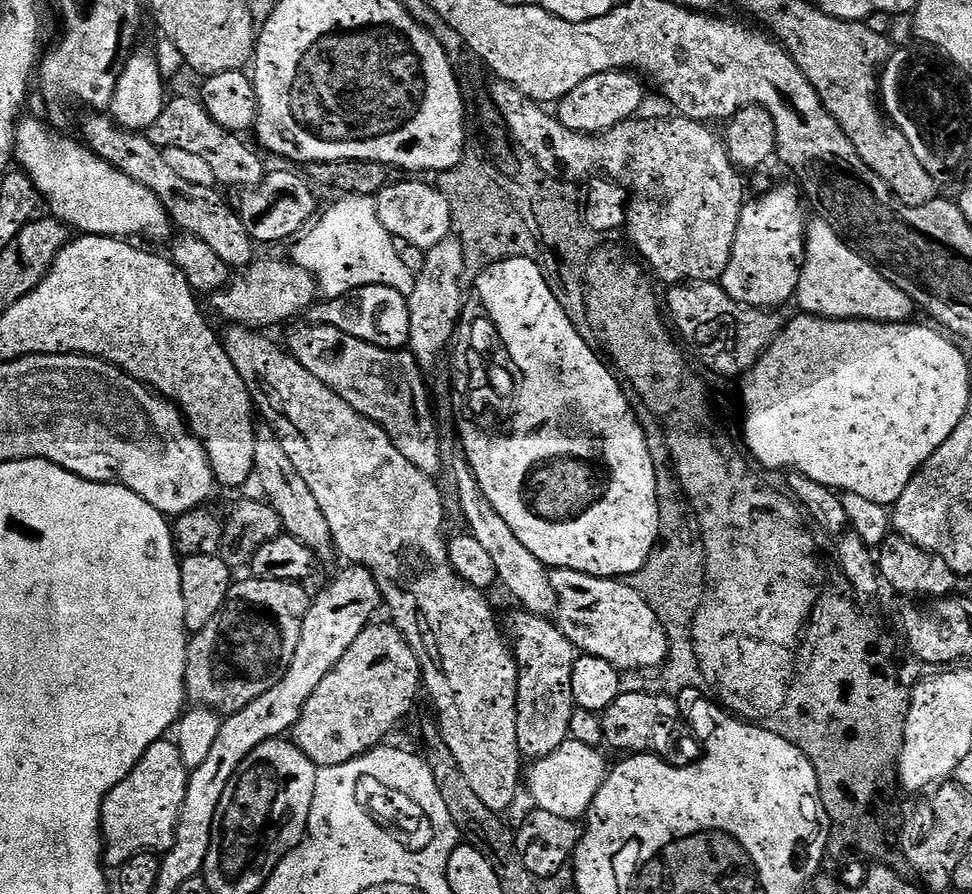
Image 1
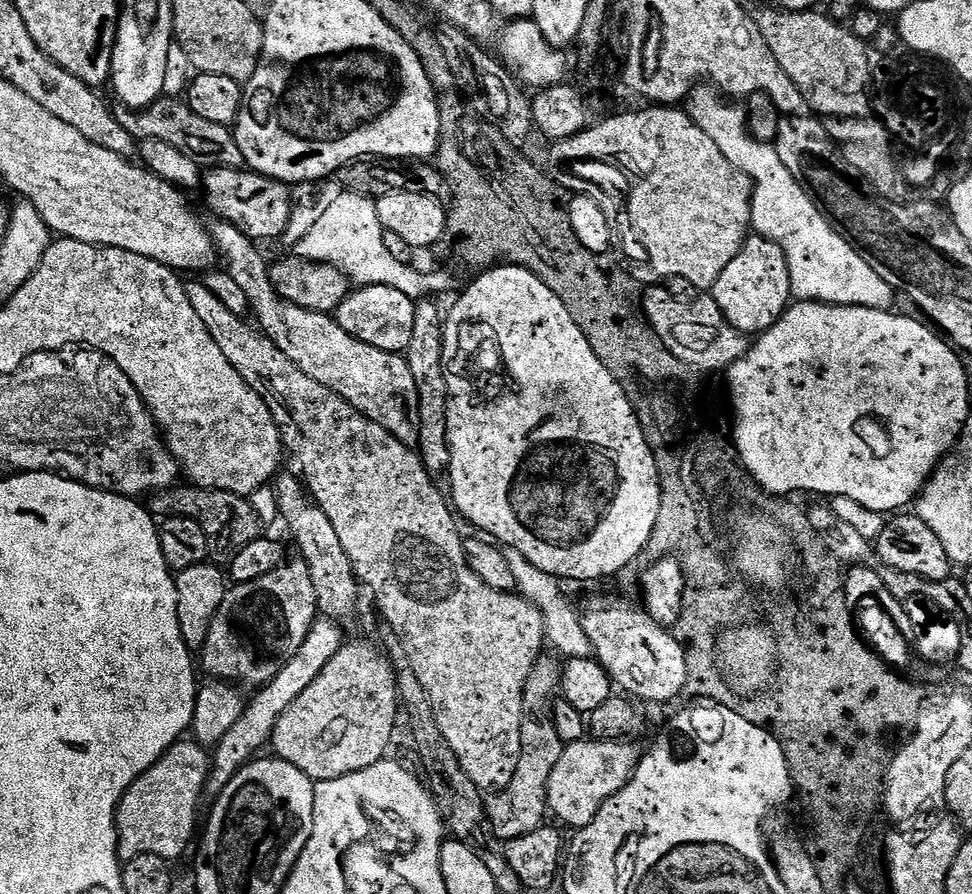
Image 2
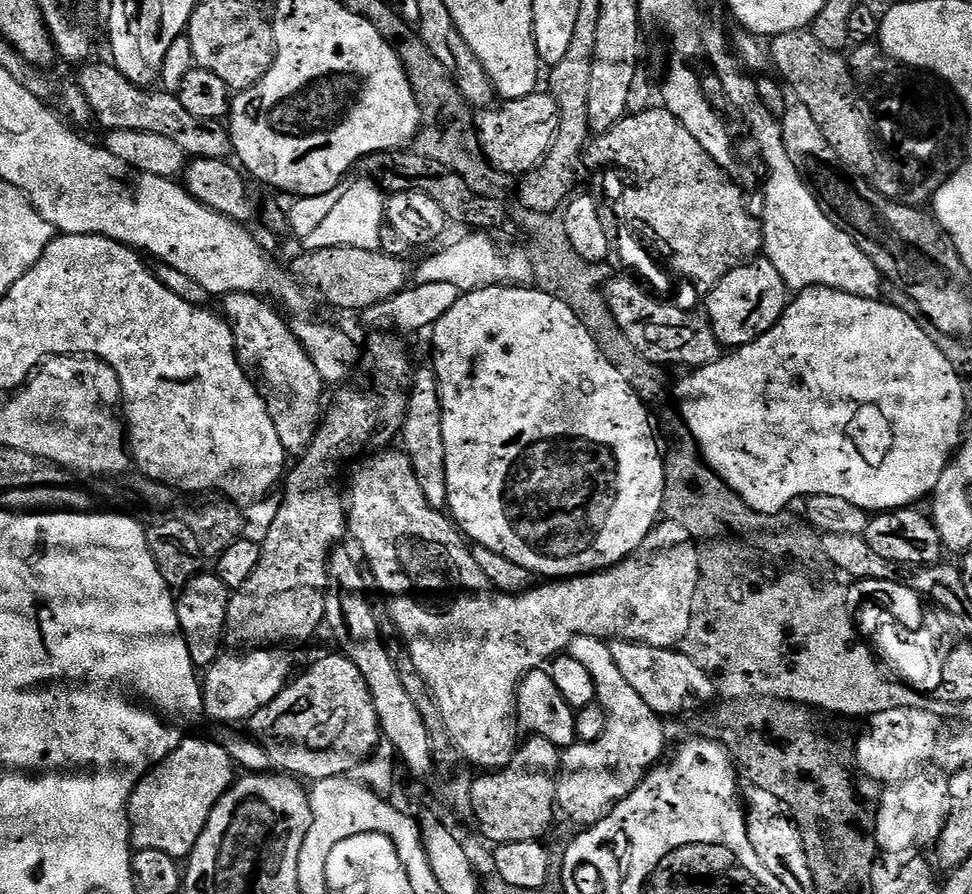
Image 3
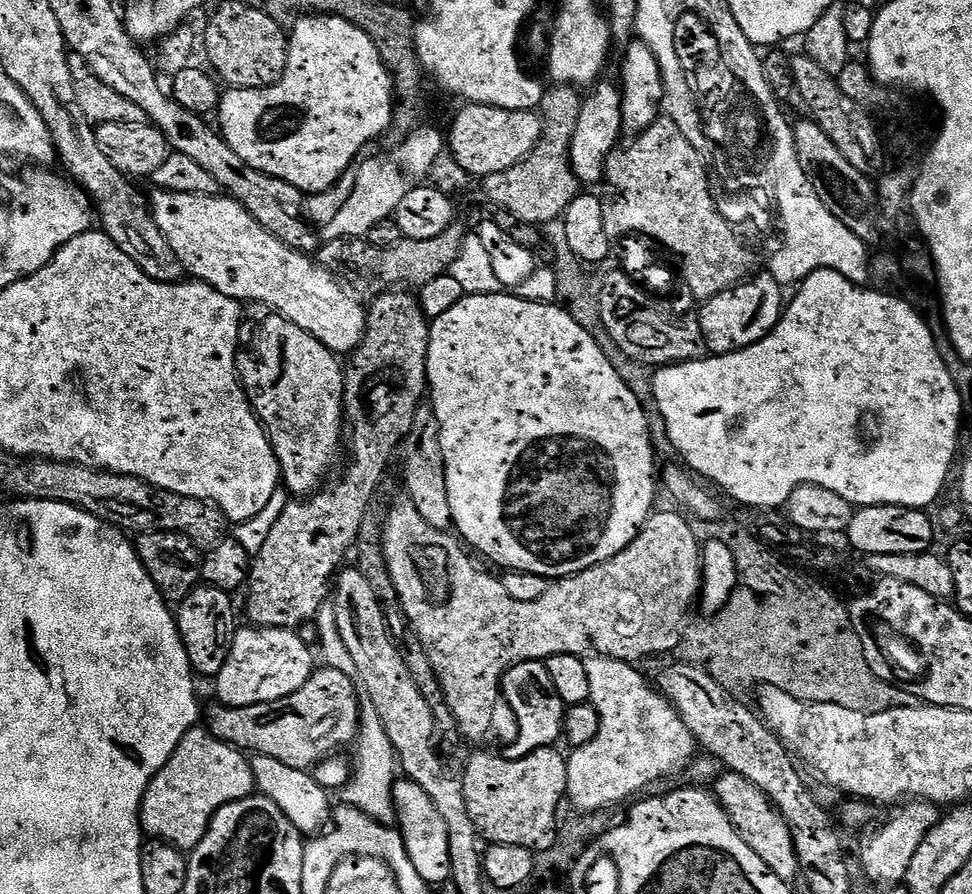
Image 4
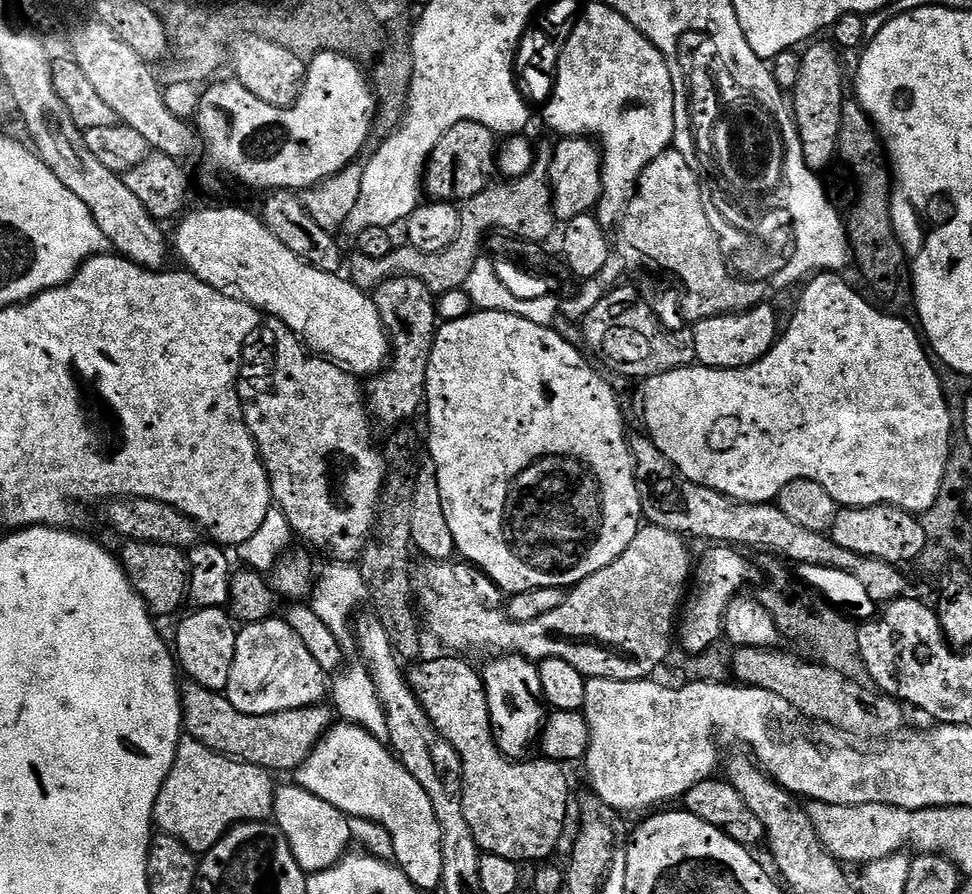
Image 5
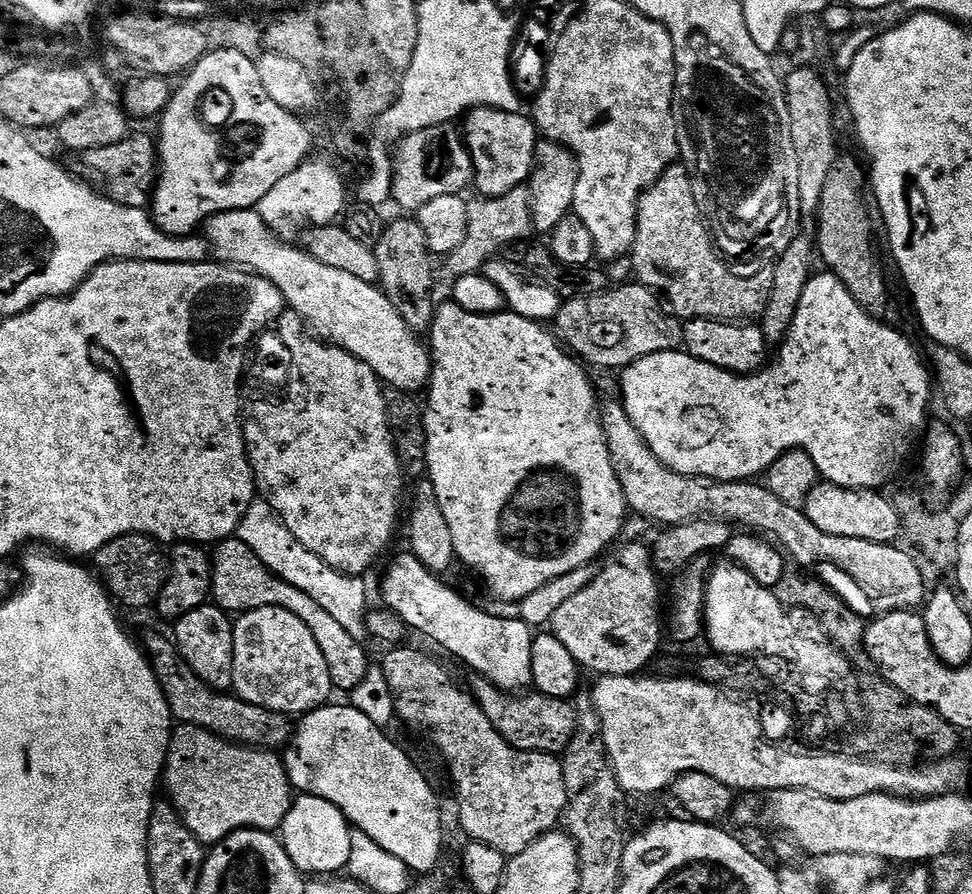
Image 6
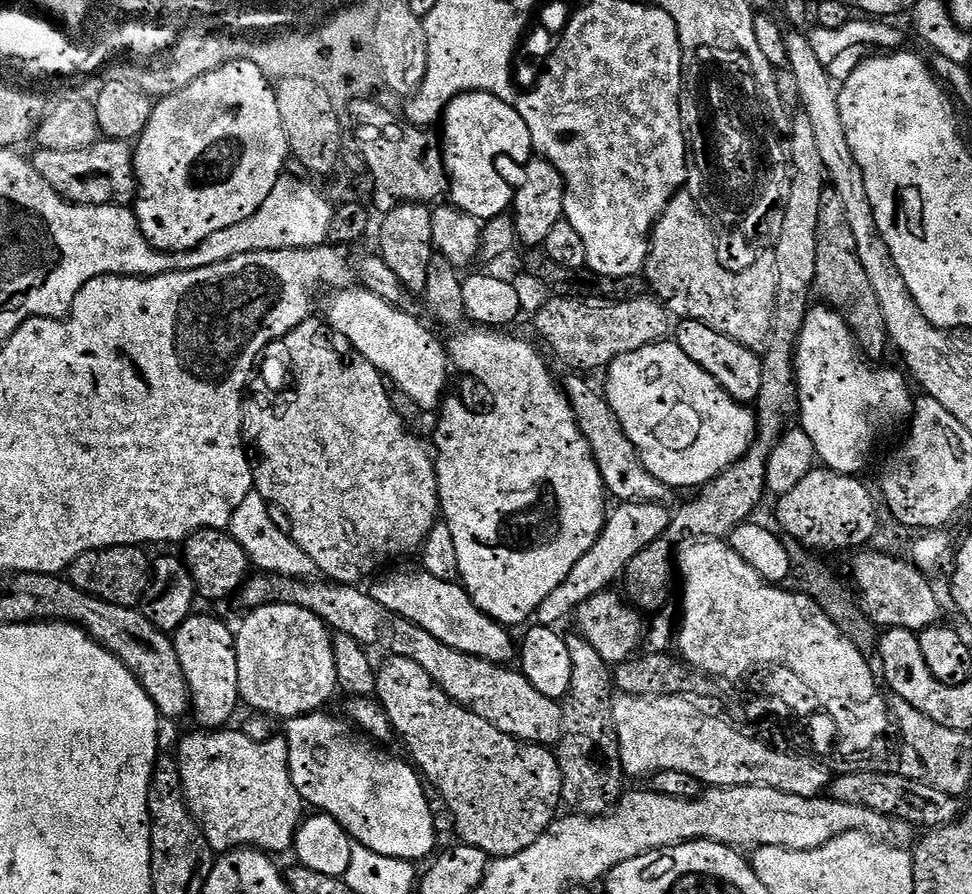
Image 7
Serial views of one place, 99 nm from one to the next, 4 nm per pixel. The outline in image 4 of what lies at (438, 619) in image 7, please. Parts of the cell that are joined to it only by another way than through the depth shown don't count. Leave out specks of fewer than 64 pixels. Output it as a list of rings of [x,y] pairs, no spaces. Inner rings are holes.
[[[527,660],[508,669],[504,673],[502,700],[516,715],[516,741],[502,752],[507,760],[517,760],[539,748],[553,747],[555,740],[561,739],[566,706],[562,698],[558,698],[558,690],[554,690],[545,661]]]

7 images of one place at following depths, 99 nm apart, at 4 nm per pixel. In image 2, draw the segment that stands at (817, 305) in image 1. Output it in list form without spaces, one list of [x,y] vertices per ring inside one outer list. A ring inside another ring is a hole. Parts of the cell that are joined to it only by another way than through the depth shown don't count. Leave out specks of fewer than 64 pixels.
[[[697,86],[686,101],[686,111],[698,130],[704,131],[714,141],[714,146],[726,154],[726,162],[751,178],[754,185],[752,228],[755,235],[765,236],[782,246],[790,270],[793,297],[797,301],[813,300],[819,304],[891,309],[894,289],[870,270],[870,262],[853,250],[846,238],[837,234],[821,205],[797,182],[794,174],[786,170],[782,158],[778,158],[775,143],[764,144],[753,138],[748,130],[747,111],[741,105],[739,108],[736,102],[724,108],[723,102],[719,91]]]

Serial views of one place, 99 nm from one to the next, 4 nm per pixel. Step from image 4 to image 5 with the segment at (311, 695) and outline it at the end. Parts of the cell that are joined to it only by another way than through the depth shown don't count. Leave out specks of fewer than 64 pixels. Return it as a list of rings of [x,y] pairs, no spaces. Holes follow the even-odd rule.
[[[195,682],[185,683],[181,687],[180,706],[184,710],[183,727],[191,739],[200,740],[226,756],[235,756],[269,769],[298,768],[334,720],[333,709],[328,706],[289,706],[279,712],[243,712],[230,703],[223,691],[204,688]]]

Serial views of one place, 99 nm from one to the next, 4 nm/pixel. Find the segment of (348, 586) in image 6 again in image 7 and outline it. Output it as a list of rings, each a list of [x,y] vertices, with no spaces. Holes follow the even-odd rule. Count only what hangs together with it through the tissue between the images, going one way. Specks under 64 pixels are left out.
[[[253,490],[249,496],[242,498],[242,506],[238,506],[238,510],[234,510],[232,515],[230,534],[245,550],[251,567],[264,574],[297,578],[315,577],[317,570],[314,562],[310,562],[310,554],[306,554],[306,550],[298,547],[283,527],[280,529],[276,525],[271,511],[273,512],[273,509],[268,501],[262,498],[260,492]]]

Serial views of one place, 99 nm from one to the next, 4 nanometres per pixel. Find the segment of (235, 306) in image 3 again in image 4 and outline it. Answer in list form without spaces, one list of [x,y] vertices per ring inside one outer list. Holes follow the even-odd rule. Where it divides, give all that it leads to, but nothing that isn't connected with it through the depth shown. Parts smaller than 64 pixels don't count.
[[[268,314],[248,352],[241,351],[238,356],[238,383],[268,433],[268,441],[278,458],[283,487],[288,487],[296,498],[307,497],[321,487],[320,479],[332,468],[332,451],[342,444],[346,432],[346,421],[338,418],[336,406],[336,380],[338,374],[345,374],[345,369],[336,360],[339,360],[337,353],[318,342],[314,334],[302,330],[302,326],[294,326],[294,322],[279,314]]]

